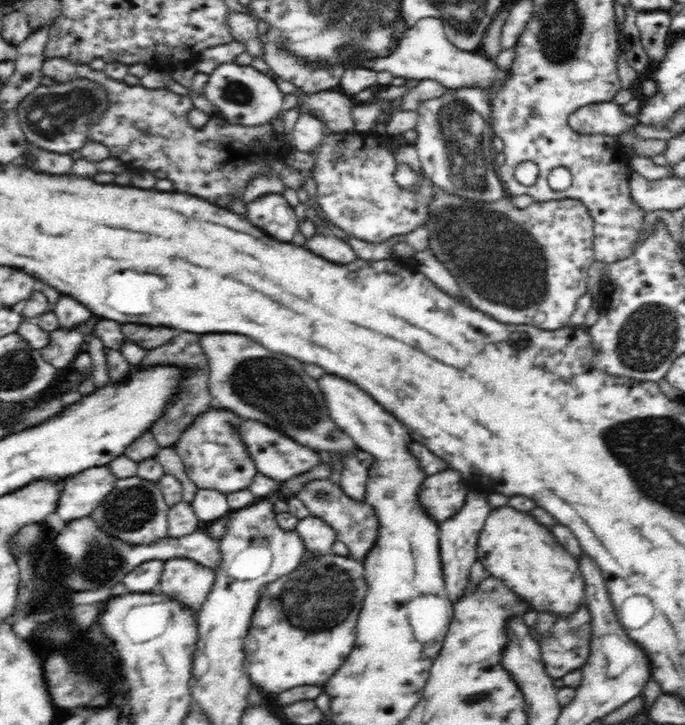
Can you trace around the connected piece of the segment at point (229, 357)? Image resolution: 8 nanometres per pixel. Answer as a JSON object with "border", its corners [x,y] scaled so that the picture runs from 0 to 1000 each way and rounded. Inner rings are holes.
{"border":[[[301,461],[301,463],[295,463],[295,480],[304,491],[305,543],[309,546],[314,560],[336,566],[356,578],[375,579],[400,593],[412,593],[412,599],[429,604],[438,612],[460,622],[491,623],[501,640],[495,670],[509,687],[521,692],[533,692],[539,648],[534,643],[528,643],[520,632],[523,618],[517,606],[488,588],[488,579],[482,577],[479,563],[476,563],[476,549],[470,546],[464,527],[444,513],[444,505],[438,497],[429,497],[429,494],[412,491],[412,488],[400,488],[400,486],[382,480],[380,474],[374,474],[371,469],[359,469],[359,463],[347,463],[347,461]]]}

